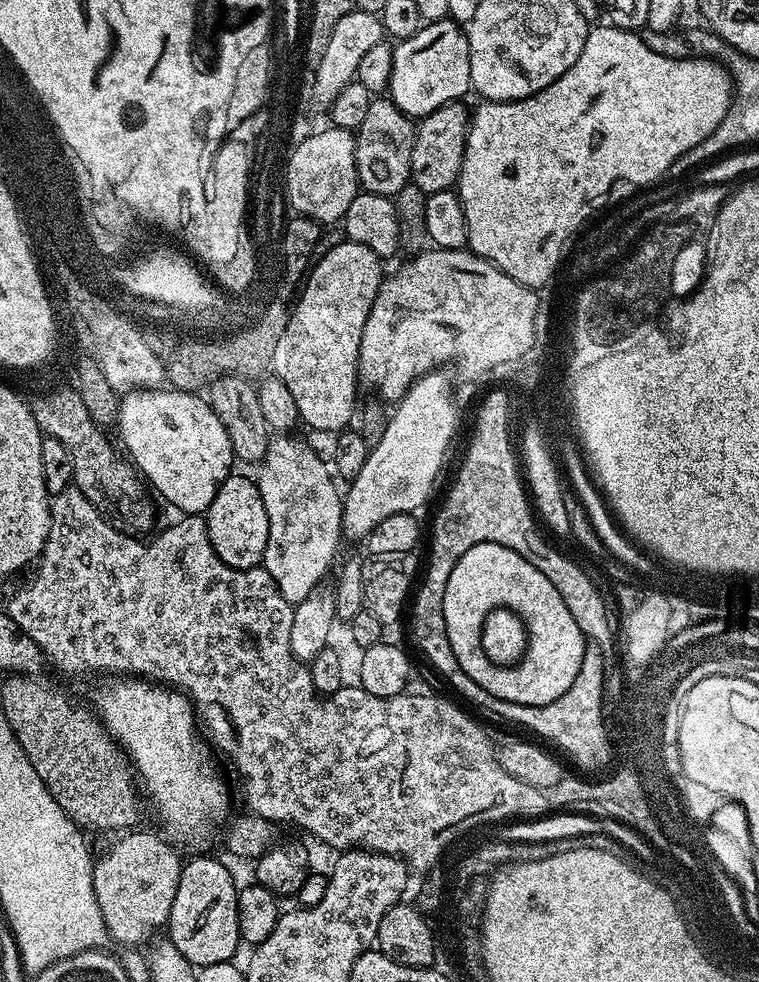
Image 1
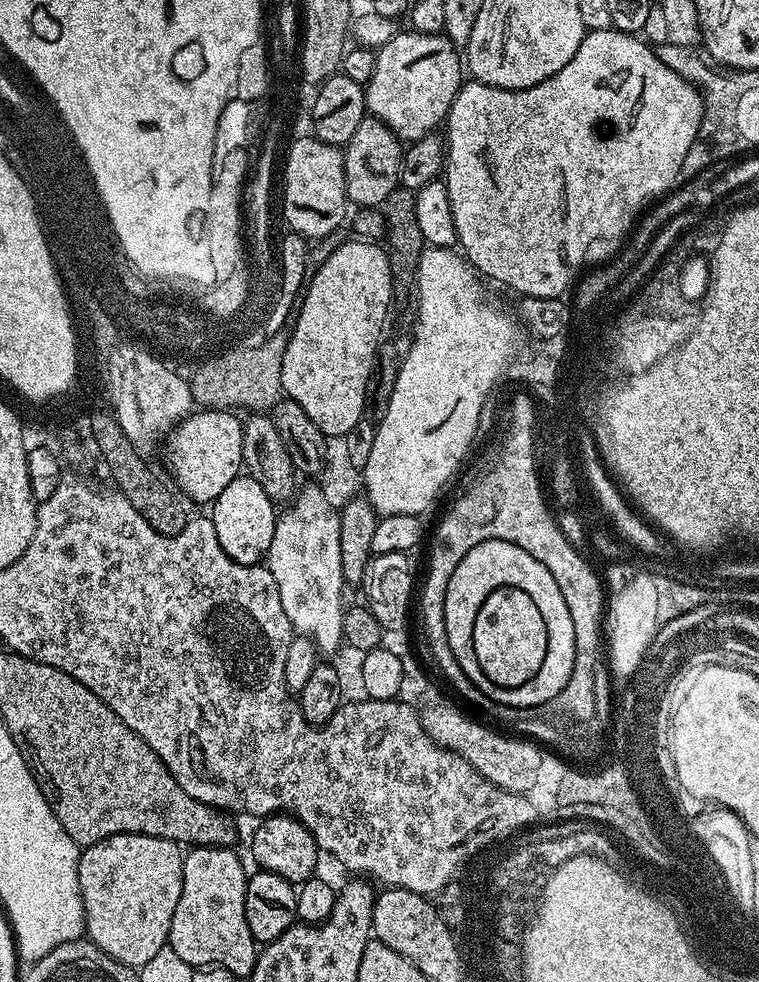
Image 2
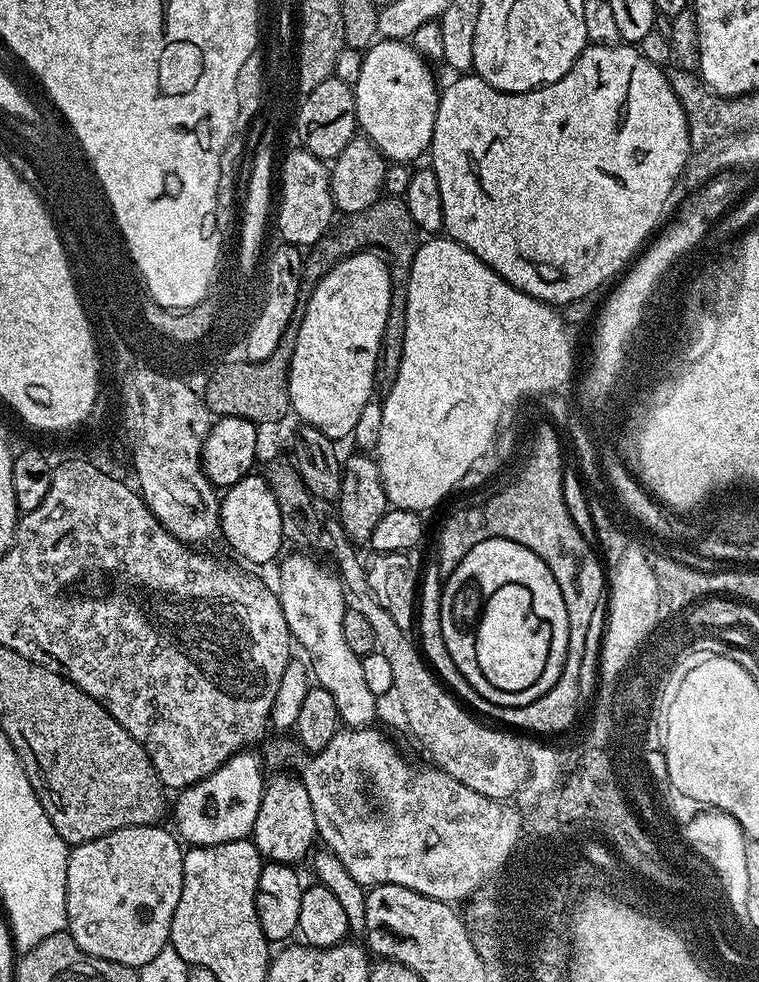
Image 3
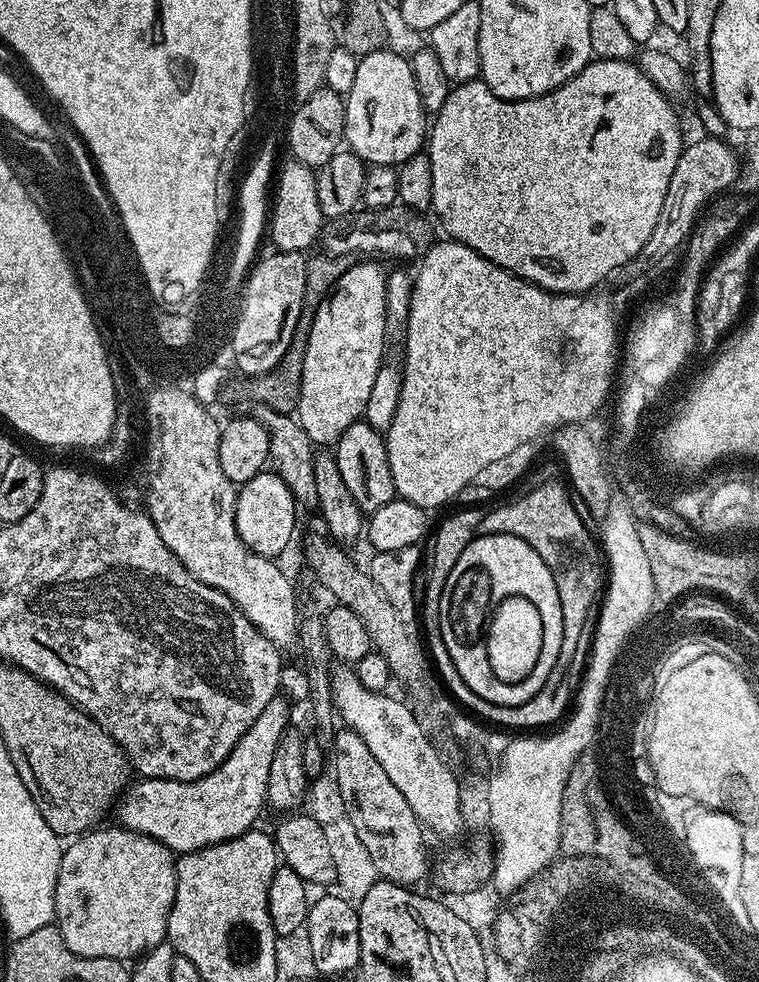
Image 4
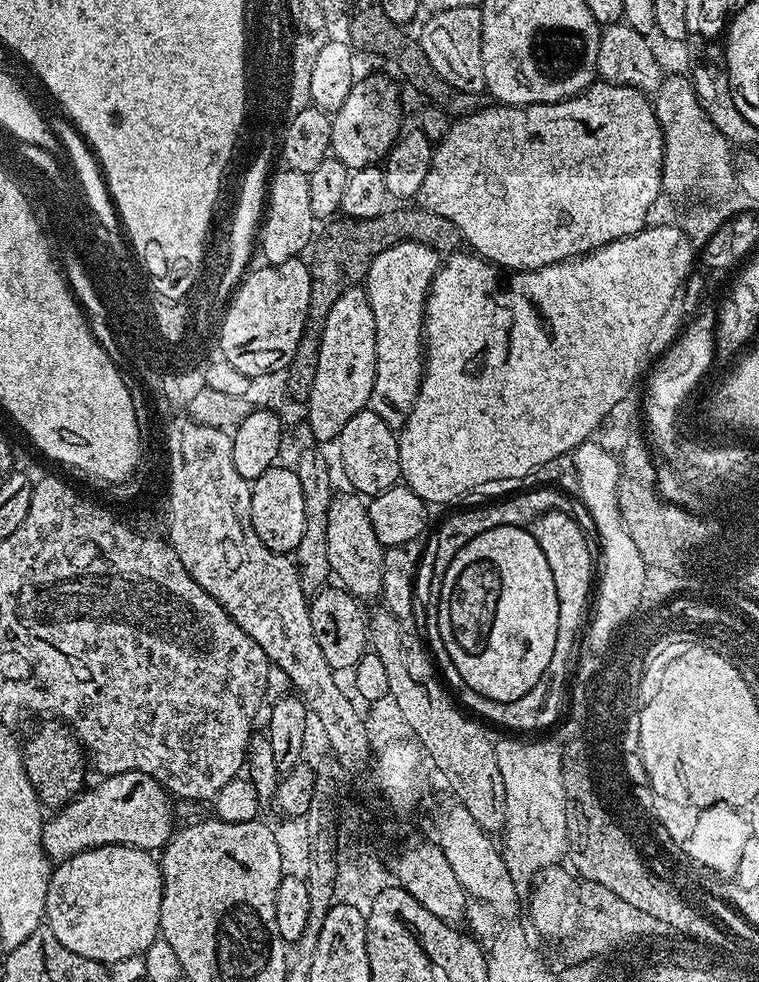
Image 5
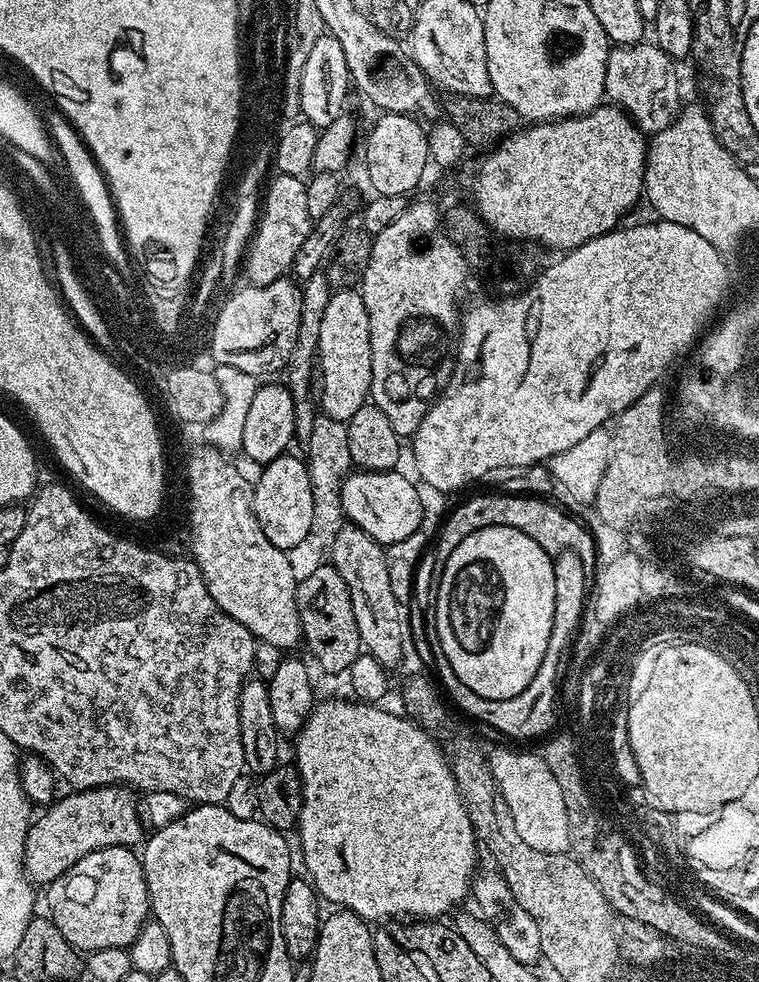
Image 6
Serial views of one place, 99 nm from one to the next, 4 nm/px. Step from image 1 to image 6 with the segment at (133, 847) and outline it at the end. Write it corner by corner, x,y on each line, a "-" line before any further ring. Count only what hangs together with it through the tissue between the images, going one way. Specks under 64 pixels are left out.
122,844
94,850
86,854
86,858
74,862
74,866
70,866
70,870
63,872
53,884
47,885
47,915
54,922
54,926
62,930
62,938
66,938
72,948
84,954
111,948
131,949
134,938
138,938
142,926
149,919
150,905
141,857
132,852
135,851
131,847

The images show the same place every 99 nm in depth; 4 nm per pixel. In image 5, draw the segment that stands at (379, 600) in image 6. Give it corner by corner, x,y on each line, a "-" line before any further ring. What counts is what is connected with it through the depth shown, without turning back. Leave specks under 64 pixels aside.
336,492
329,502
329,513
326,514
326,550
329,551
329,566
331,575
340,580
339,583
347,588
357,600
377,599
382,590
382,566
384,565
385,545
380,543
378,534
374,534
374,526
370,522
370,514
365,497
353,492

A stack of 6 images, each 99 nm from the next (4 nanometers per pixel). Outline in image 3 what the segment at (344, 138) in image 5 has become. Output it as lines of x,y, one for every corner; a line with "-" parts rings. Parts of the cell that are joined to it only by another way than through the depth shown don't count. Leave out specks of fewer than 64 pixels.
377,39
364,52
362,74
354,86
359,131
392,162
411,162
432,146
441,89
436,88
429,61
402,40

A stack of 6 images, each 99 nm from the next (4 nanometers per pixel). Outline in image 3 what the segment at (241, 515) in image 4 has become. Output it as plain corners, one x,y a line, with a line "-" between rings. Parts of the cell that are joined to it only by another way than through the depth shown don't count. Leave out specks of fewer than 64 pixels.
263,475
243,476
237,484
231,484
223,493
220,502
219,535
224,536
225,542
242,559
249,560
252,564
268,564
281,555
280,544
285,543
282,534
282,514
278,514
278,502

